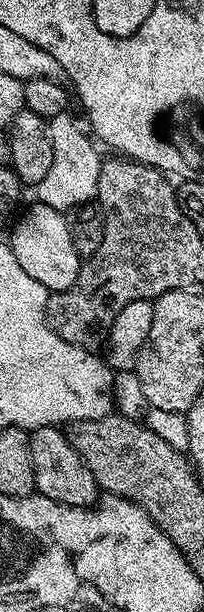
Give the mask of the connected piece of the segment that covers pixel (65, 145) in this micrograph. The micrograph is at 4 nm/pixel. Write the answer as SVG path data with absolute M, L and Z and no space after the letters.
M66 111L47 121L53 148L52 169L36 188L39 201L63 213L91 203L97 197L99 168L102 163L102 156L99 156L96 150L97 145L88 134L86 136L78 128L71 116L72 114Z

